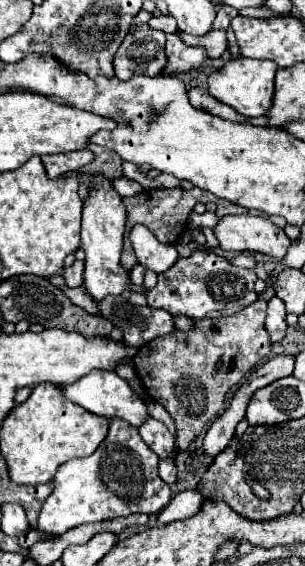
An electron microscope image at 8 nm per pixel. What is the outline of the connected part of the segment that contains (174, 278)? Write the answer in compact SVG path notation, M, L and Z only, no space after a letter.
M194 250L188 258L180 256L174 268L158 274L158 284L146 290L146 300L152 308L164 308L172 316L188 316L192 320L202 320L210 316L232 316L258 300L254 282L254 270L234 266L228 258L216 252Z

